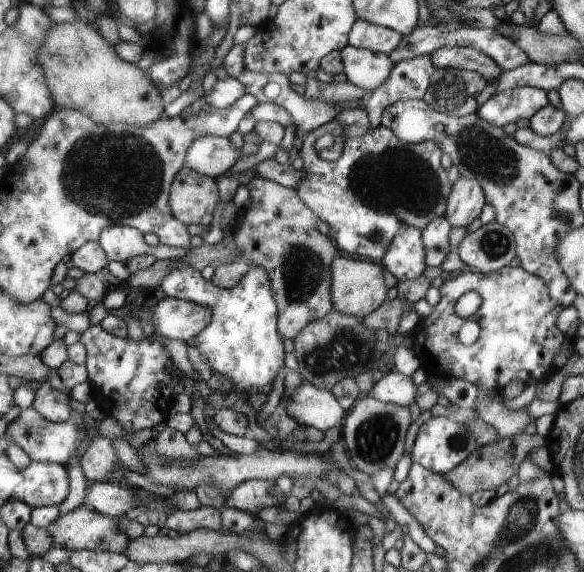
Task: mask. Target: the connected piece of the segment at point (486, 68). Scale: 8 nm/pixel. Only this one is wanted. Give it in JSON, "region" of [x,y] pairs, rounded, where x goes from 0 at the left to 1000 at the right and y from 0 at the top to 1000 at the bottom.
{"region":[[[757,82],[745,87],[736,98],[750,119],[817,126],[834,143],[853,138],[863,124],[856,112],[842,105],[842,100],[808,82]]]}

